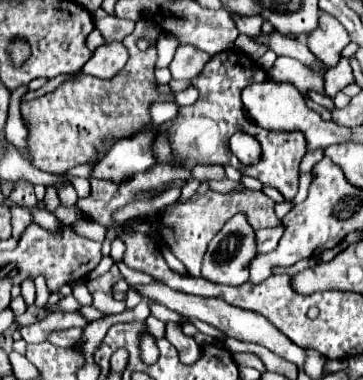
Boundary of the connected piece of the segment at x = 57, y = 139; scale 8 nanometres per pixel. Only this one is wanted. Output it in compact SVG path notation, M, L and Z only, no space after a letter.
M143 19L123 41L125 49L129 51L129 61L125 69L111 81L77 73L61 83L55 91L21 103L21 115L25 117L29 131L27 141L33 167L61 175L75 165L101 161L109 153L109 147L113 147L113 143L119 139L157 129L153 127L149 107L159 101L175 101L175 95L163 95L157 91L157 81L153 75L157 49L149 47L147 51L139 51L135 45L139 37L149 37L147 29L159 27L153 21Z

